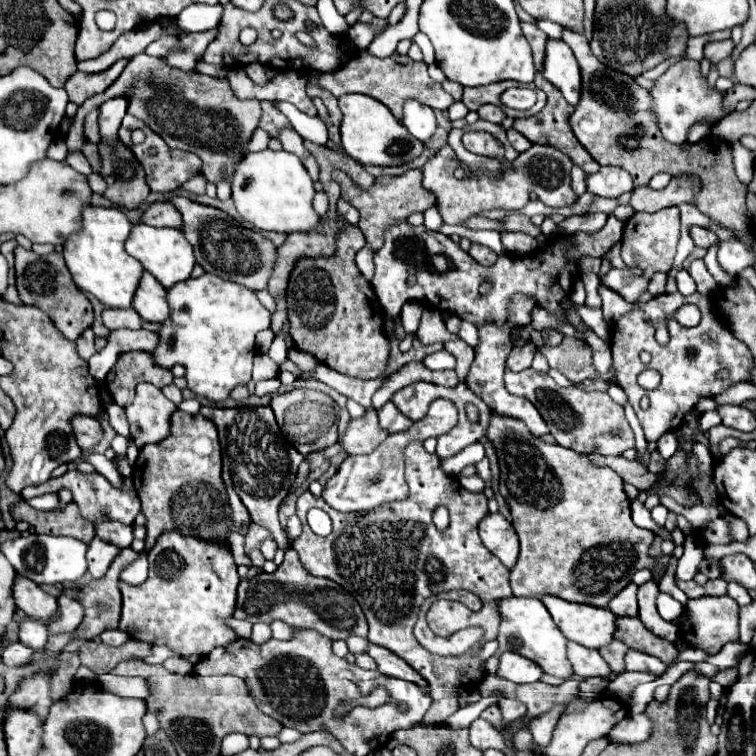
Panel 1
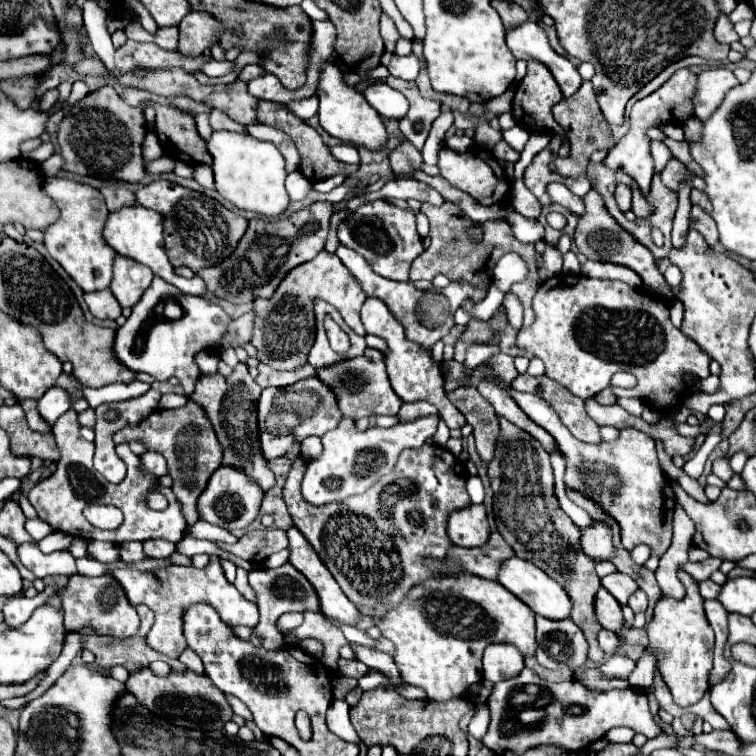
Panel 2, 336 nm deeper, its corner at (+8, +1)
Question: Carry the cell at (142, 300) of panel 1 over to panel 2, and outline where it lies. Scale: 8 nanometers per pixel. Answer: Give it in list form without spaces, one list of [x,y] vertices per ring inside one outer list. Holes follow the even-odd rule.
[[[117,256],[109,288],[123,308],[133,308],[143,292],[149,288],[151,280],[153,272],[147,266],[125,256]]]

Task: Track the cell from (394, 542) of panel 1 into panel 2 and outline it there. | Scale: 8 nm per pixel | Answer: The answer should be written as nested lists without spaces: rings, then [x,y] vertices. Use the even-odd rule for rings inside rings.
[[[425,444],[419,450],[403,450],[395,468],[379,478],[365,494],[351,496],[343,502],[313,506],[301,496],[301,472],[305,472],[307,462],[303,458],[293,460],[293,468],[283,486],[283,500],[293,518],[293,526],[305,536],[305,540],[319,554],[327,570],[333,574],[345,596],[367,616],[385,618],[387,610],[399,606],[403,598],[407,598],[409,590],[419,582],[425,582],[431,576],[459,576],[467,574],[465,570],[451,572],[431,572],[425,566],[427,558],[443,560],[453,542],[447,536],[447,518],[451,512],[465,508],[471,504],[467,494],[467,470],[459,458],[455,458],[447,448]]]

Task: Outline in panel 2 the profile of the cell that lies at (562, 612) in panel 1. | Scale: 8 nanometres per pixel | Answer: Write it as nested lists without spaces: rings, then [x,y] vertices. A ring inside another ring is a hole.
[[[511,558],[501,566],[499,572],[499,584],[503,584],[509,592],[513,592],[519,600],[523,600],[535,614],[541,614],[545,618],[553,618],[553,620],[563,620],[571,616],[571,598],[569,594],[547,574],[543,574],[543,570],[539,570],[533,562],[521,560],[521,558]]]

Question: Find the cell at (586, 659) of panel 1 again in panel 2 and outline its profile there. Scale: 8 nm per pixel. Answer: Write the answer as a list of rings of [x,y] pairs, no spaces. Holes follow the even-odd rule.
[[[537,616],[537,644],[537,662],[549,670],[563,666],[579,670],[587,664],[587,640],[571,618],[549,620]]]

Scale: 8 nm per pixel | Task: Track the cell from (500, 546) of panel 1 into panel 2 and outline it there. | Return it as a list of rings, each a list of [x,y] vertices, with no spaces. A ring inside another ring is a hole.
[[[471,504],[451,514],[447,524],[447,534],[455,546],[461,546],[461,548],[483,546],[491,534],[489,522],[485,516],[485,506]]]

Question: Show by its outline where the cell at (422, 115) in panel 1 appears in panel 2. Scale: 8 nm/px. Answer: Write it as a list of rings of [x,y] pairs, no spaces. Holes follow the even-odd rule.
[[[385,82],[369,86],[369,88],[363,92],[363,96],[365,96],[367,102],[381,114],[383,120],[399,120],[399,118],[403,118],[403,114],[407,114],[407,110],[409,110],[407,98],[403,98],[403,94],[399,94],[397,90],[393,90],[393,88],[387,86]]]

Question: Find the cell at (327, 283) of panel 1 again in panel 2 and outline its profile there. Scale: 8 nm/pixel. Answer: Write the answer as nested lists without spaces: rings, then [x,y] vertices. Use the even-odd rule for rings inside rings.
[[[321,250],[311,262],[305,262],[303,266],[295,266],[291,274],[277,286],[275,294],[267,298],[255,300],[255,332],[253,332],[253,346],[259,350],[261,362],[269,364],[275,370],[293,370],[303,364],[307,364],[307,354],[315,342],[315,310],[313,302],[315,298],[321,298],[329,304],[333,304],[349,328],[353,328],[357,334],[365,336],[365,328],[359,318],[359,310],[365,302],[365,294],[361,286],[355,282],[355,278],[349,274],[349,270],[343,266],[343,262],[327,252]]]

